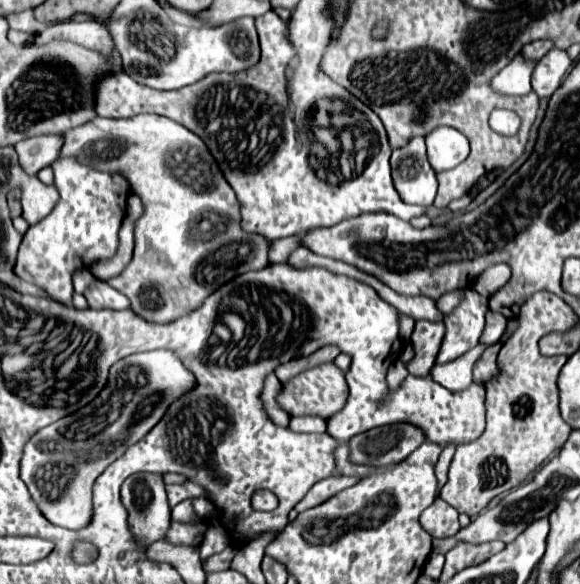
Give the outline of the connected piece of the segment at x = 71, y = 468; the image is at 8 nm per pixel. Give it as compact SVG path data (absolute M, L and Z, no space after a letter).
M160 349L160 351L148 351L148 353L136 353L128 355L126 359L120 359L110 367L108 383L98 393L94 401L90 401L86 407L78 409L76 413L62 417L60 421L40 429L24 447L24 457L20 461L22 465L22 481L26 483L28 491L32 493L32 499L42 509L44 517L60 527L66 529L82 529L90 523L92 517L92 485L96 477L118 457L124 455L124 451L138 443L164 415L164 411L170 407L172 401L176 401L182 393L190 391L194 387L192 373L178 361L174 351Z

